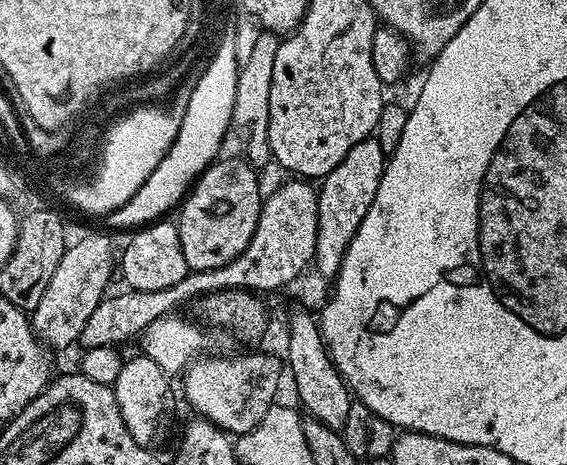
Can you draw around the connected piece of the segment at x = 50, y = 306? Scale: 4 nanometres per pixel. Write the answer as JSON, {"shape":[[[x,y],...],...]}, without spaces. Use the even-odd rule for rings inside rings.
{"shape":[[[86,235],[79,243],[67,246],[40,303],[32,310],[34,333],[47,348],[77,344],[88,317],[92,317],[96,305],[107,294],[110,274],[116,271],[116,253],[114,257],[111,236],[106,235]]]}

